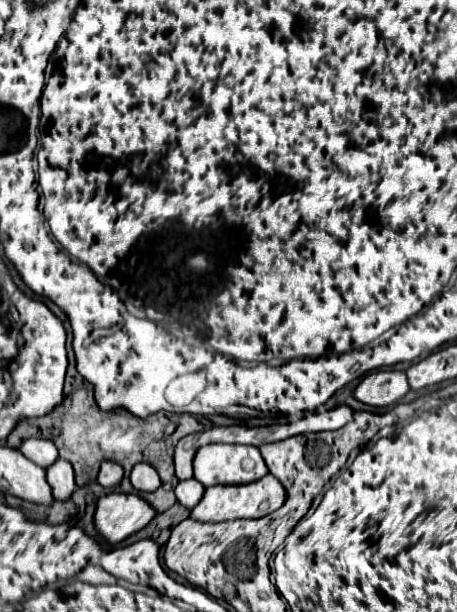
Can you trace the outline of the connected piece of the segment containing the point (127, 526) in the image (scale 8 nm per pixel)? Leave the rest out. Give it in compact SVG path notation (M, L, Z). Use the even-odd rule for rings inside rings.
M115 491L97 499L93 523L101 537L109 543L119 543L143 529L155 515L155 509L139 495Z

